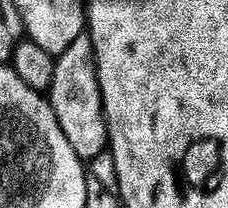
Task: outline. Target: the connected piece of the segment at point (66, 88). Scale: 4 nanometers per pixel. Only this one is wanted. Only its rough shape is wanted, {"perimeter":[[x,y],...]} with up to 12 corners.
{"perimeter":[[89,35],[55,55],[48,99],[83,162],[107,151]]}

